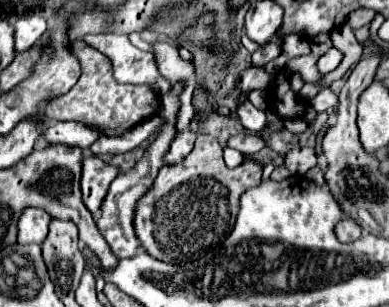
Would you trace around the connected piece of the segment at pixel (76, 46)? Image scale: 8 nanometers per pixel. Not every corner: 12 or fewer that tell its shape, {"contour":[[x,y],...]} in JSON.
{"contour":[[70,41],[78,83],[44,105],[118,137],[158,115],[160,93],[122,85],[106,55]]}

